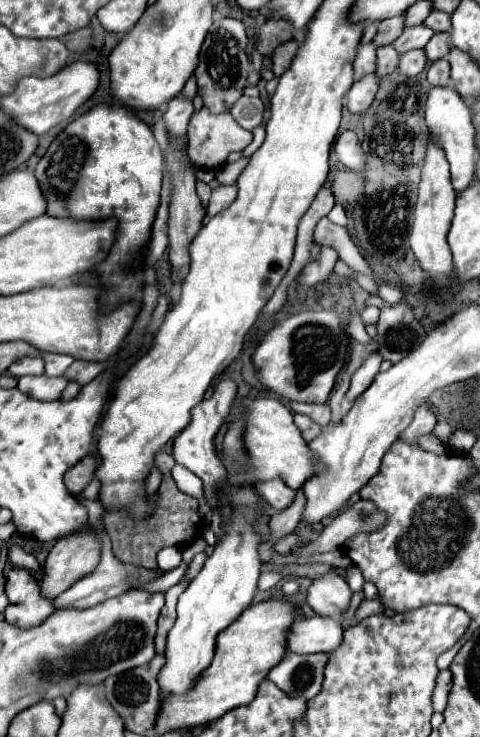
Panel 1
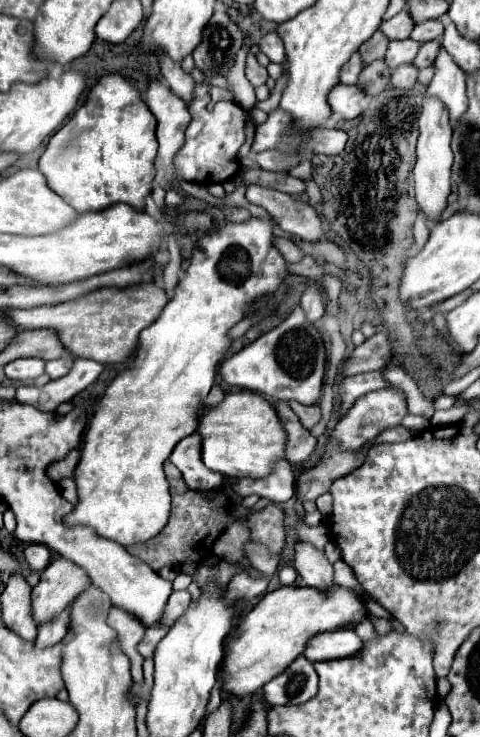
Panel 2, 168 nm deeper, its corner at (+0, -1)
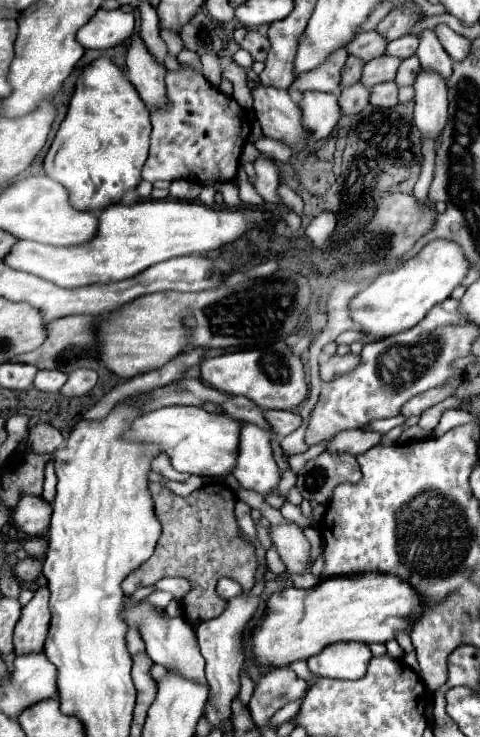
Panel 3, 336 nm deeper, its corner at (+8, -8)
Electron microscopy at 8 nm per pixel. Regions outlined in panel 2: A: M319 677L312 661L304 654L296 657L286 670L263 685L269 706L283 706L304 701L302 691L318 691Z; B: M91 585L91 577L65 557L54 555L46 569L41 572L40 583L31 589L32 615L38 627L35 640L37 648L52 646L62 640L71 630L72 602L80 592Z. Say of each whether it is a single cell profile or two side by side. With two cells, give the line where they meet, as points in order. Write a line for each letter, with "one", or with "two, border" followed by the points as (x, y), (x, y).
A: one
B: two, border (70, 604), (67, 604), (54, 616), (39, 624)

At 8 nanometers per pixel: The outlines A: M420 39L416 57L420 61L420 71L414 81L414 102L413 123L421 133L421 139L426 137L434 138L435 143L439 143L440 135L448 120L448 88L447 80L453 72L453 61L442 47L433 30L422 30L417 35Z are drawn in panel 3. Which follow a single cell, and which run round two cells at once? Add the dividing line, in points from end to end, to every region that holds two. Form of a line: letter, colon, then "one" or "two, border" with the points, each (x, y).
A: two, border (421, 67), (437, 71), (446, 80)

